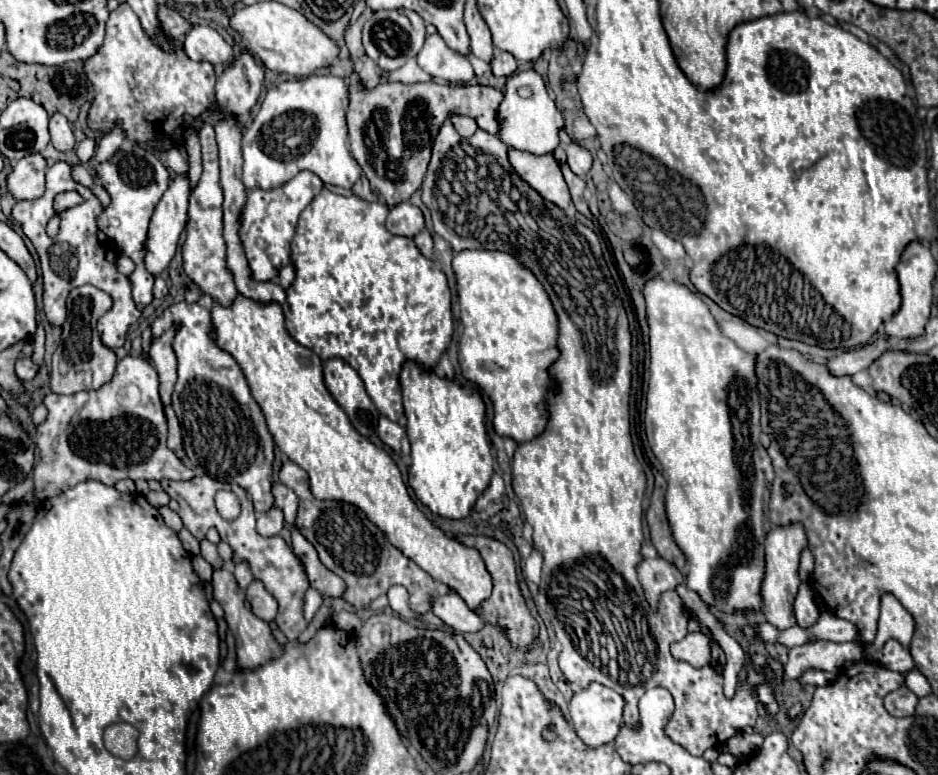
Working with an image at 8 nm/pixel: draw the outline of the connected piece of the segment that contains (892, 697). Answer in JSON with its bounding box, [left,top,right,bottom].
[885,687,918,716]

